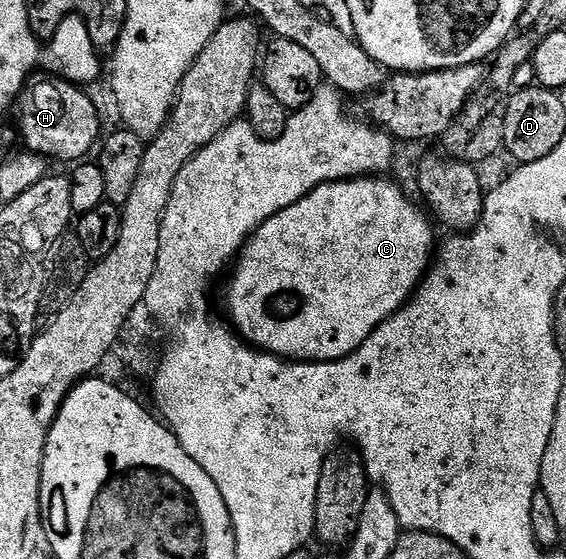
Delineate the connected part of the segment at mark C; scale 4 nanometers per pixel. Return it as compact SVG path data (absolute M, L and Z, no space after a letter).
M374 175L354 177L352 181L328 181L325 185L315 187L315 191L311 191L303 199L299 199L299 203L281 209L274 217L267 219L245 242L244 249L235 261L237 270L229 281L230 319L228 320L232 328L254 349L264 349L265 352L274 353L276 357L284 357L287 361L338 361L355 352L388 317L405 308L405 304L416 293L417 286L424 281L425 274L431 268L431 258L435 253L434 222L420 204L417 206L415 202L409 201L408 195L395 182L385 180L389 179Z

